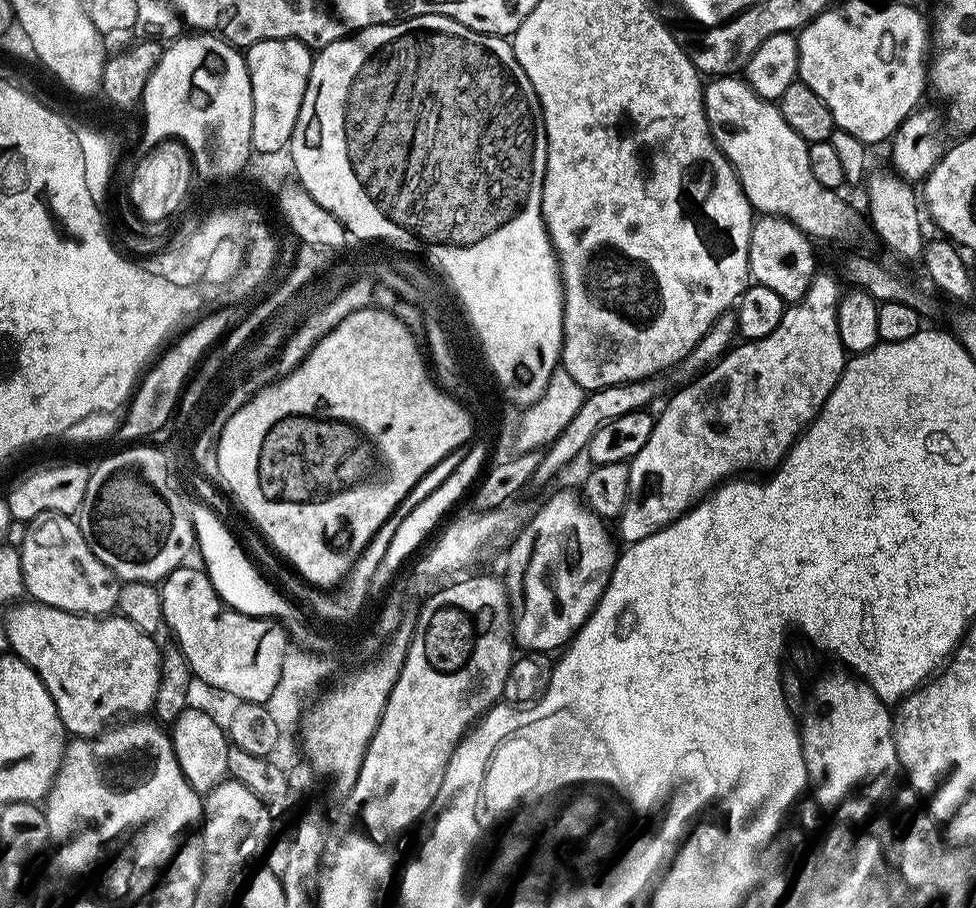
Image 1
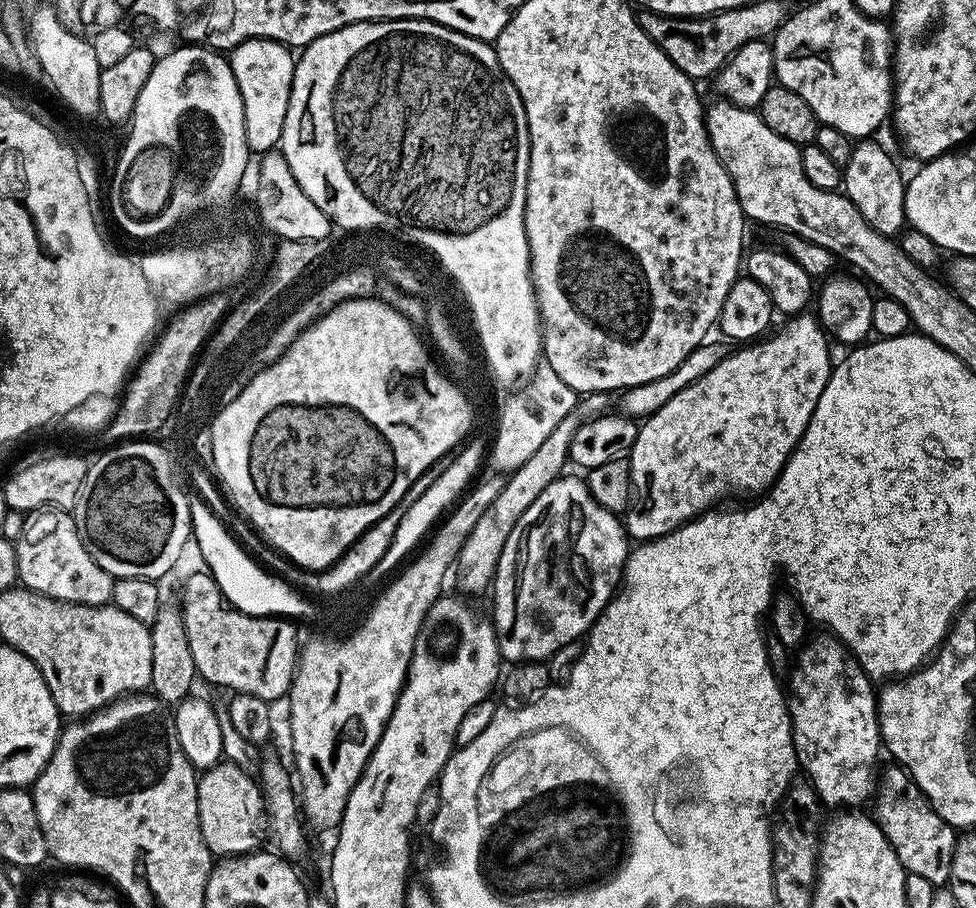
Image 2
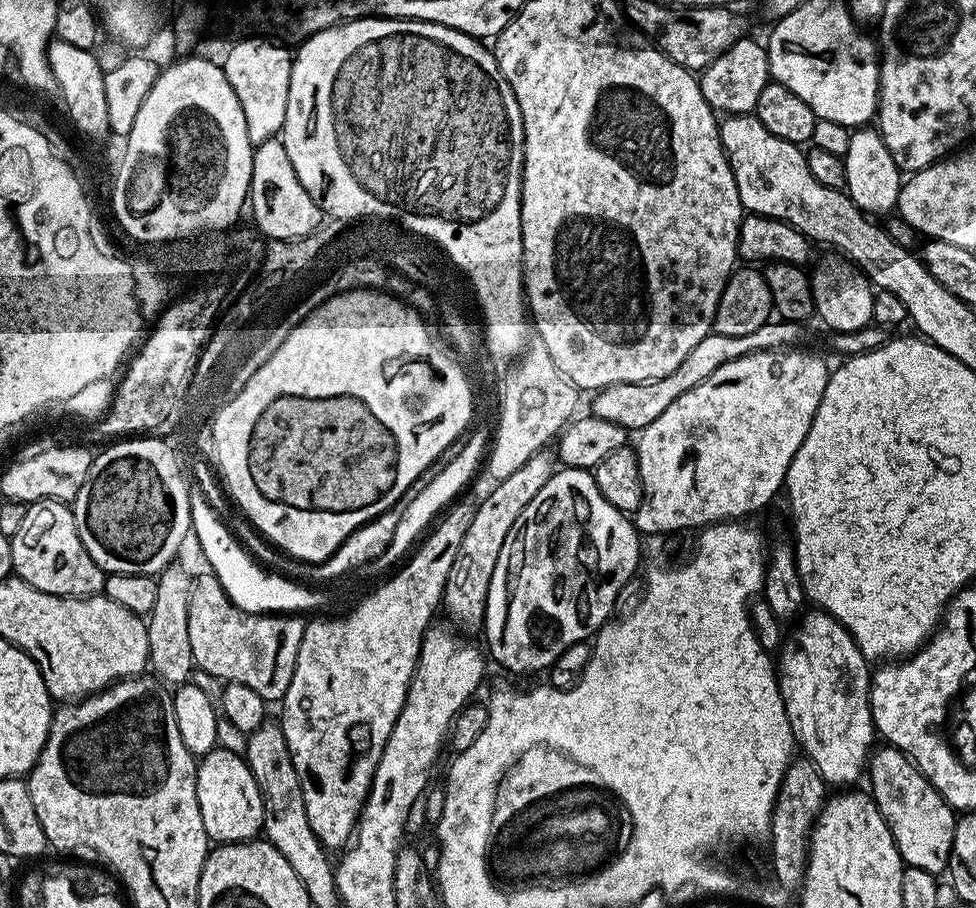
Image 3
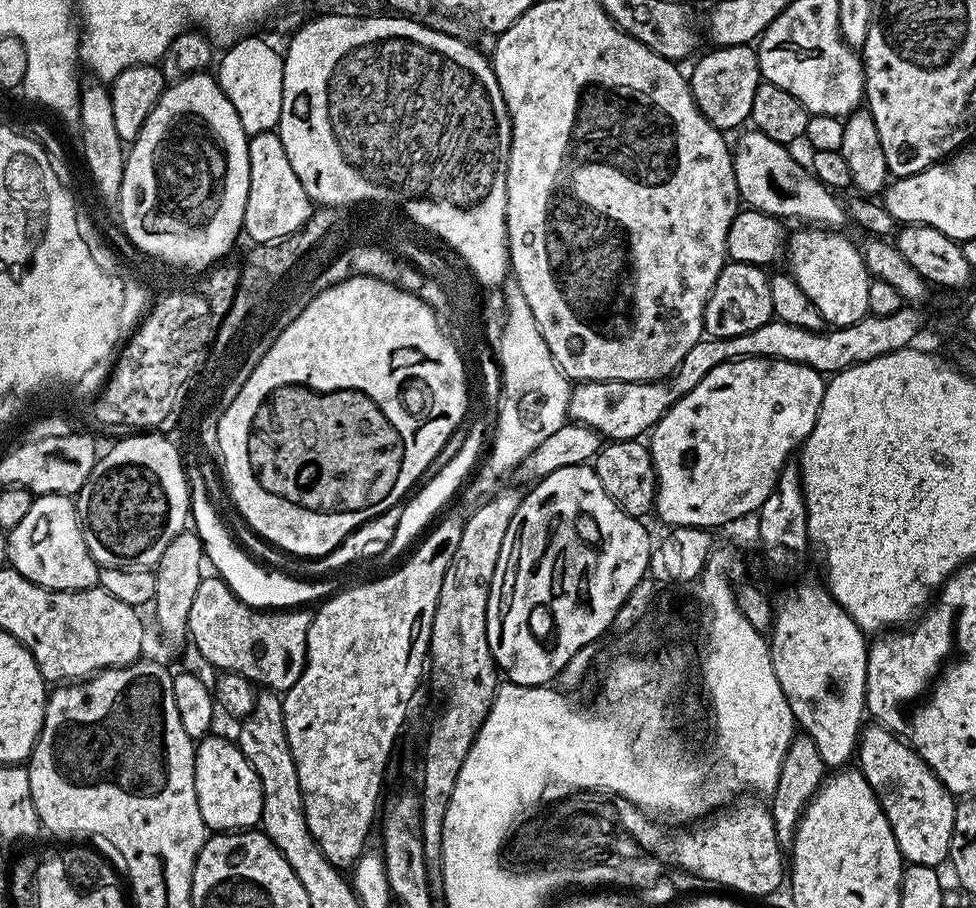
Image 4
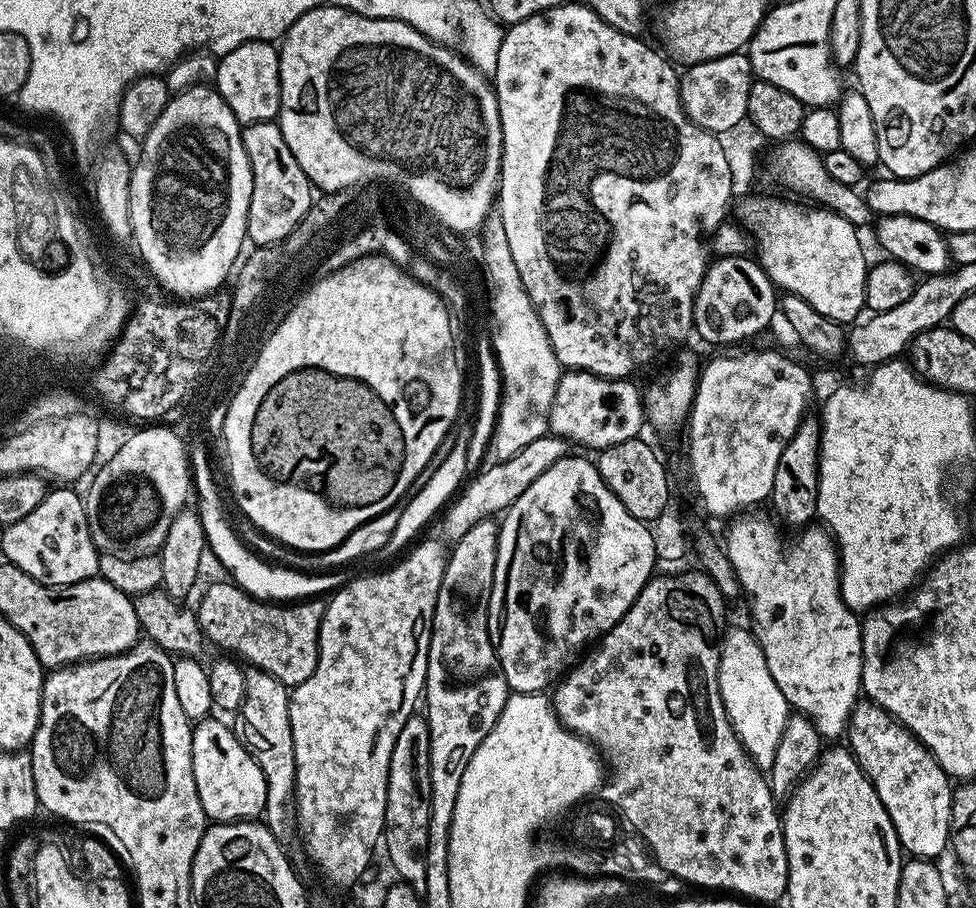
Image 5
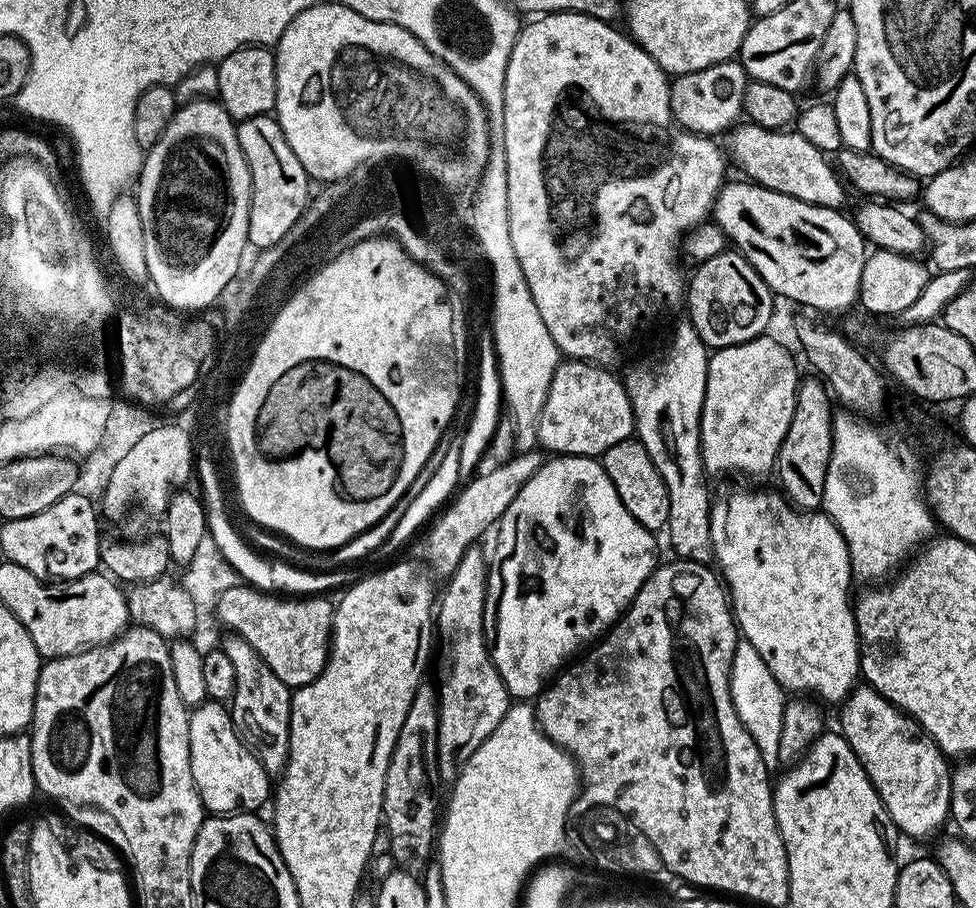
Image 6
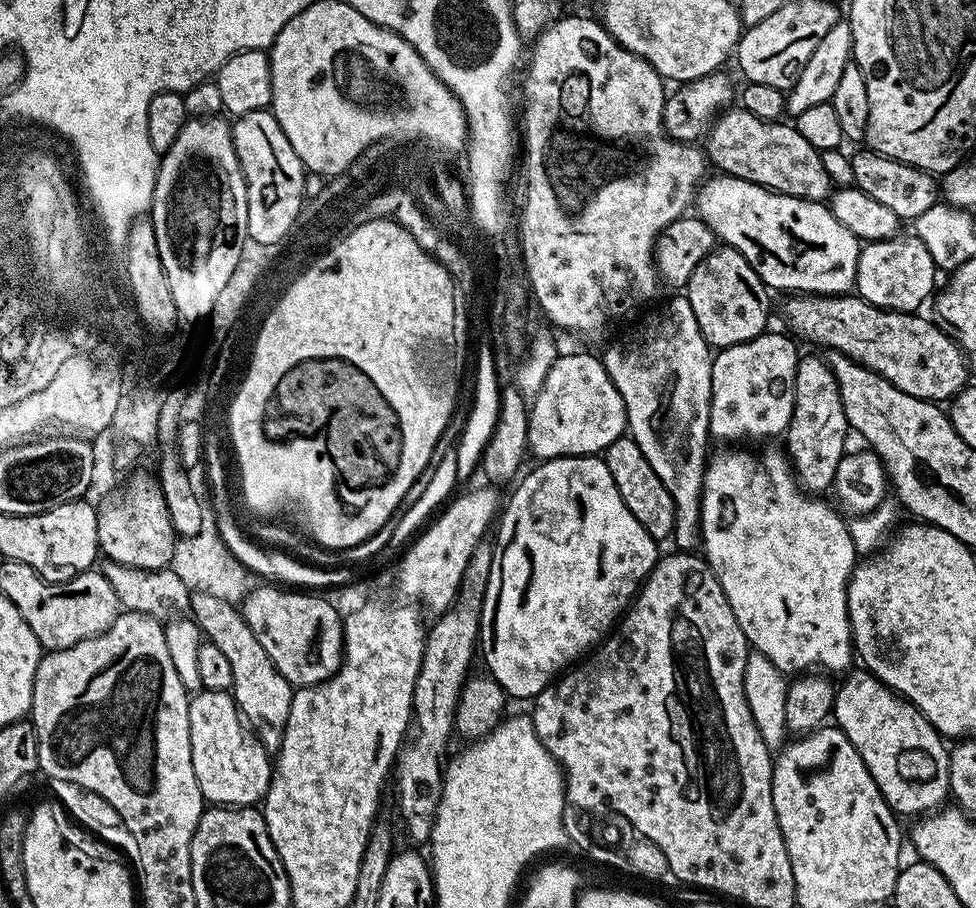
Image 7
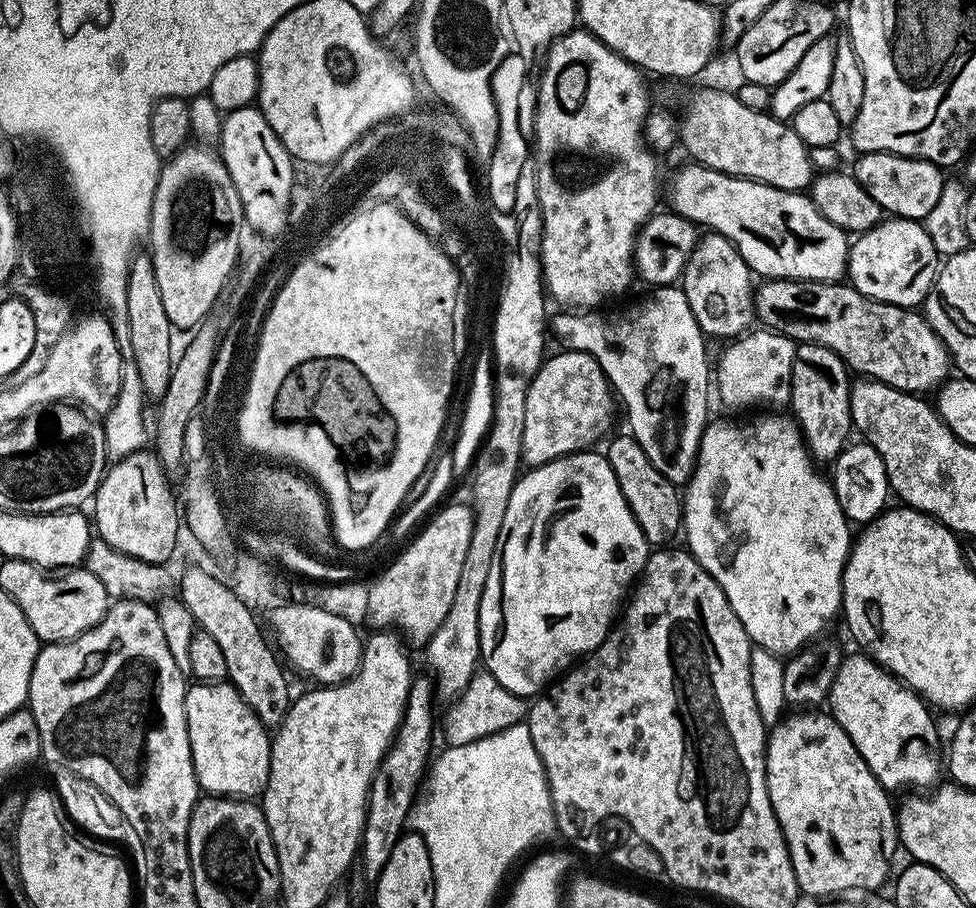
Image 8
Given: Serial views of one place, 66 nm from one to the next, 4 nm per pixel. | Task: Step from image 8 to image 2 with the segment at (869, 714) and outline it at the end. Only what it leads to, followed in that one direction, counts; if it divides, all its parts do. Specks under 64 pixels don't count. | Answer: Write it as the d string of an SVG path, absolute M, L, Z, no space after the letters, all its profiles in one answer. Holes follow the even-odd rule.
M892 766L888 773L883 773L882 779L878 784L878 800L880 796L880 816L878 815L878 823L884 829L886 838L892 844L892 849L898 854L898 858L902 862L905 873L913 872L922 878L926 878L926 882L930 882L934 886L947 885L952 875L952 860L956 856L956 845L958 843L957 829L951 824L947 824L941 816L936 813L936 809L931 800L927 798L919 798L920 800L911 800L910 797L904 796L910 789L910 777L905 769L899 766Z

